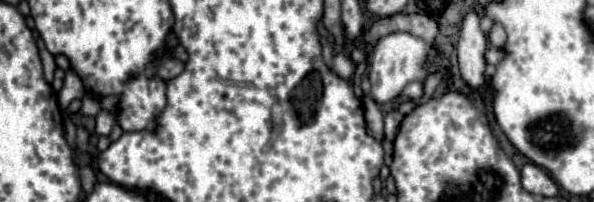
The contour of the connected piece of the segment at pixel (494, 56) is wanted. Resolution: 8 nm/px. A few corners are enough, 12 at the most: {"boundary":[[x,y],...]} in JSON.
{"boundary":[[489,47],[487,77],[495,73],[495,65],[505,57],[503,49]]}

